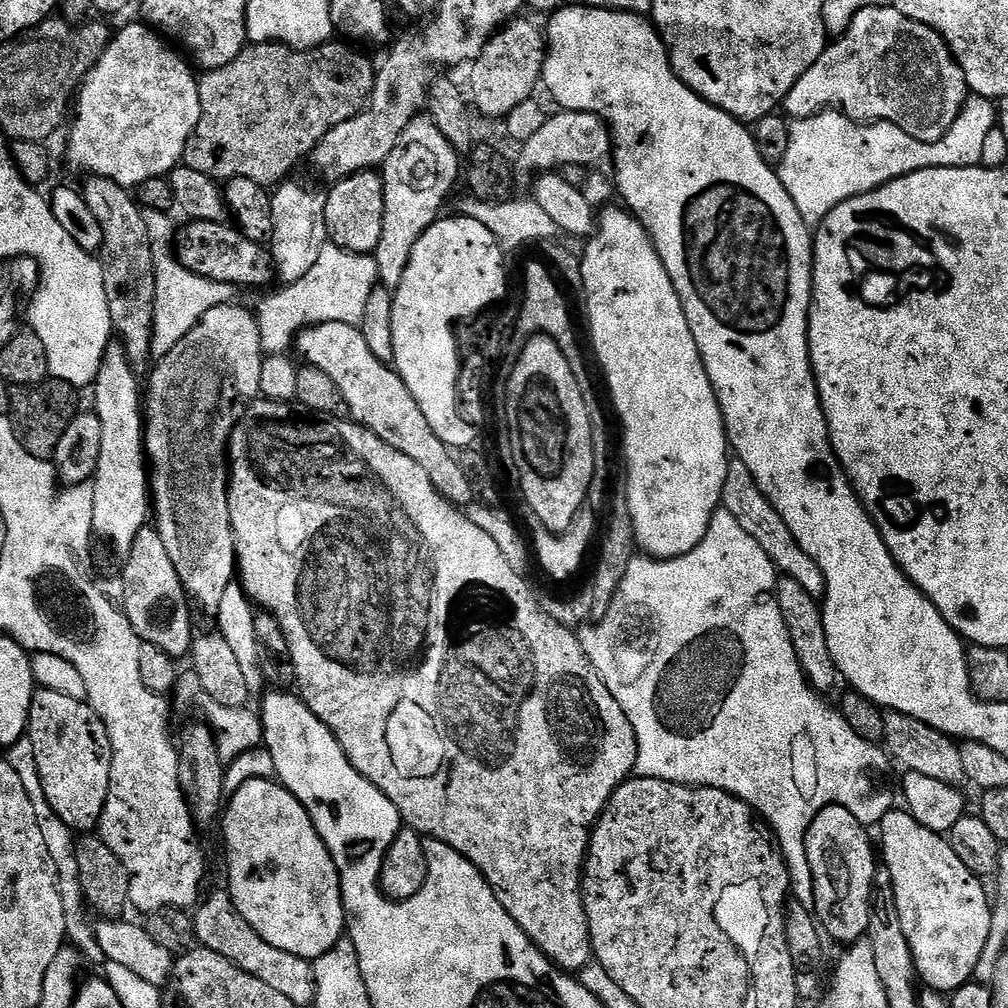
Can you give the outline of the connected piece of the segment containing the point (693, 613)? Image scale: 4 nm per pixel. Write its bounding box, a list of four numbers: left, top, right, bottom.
[579,506,893,910]

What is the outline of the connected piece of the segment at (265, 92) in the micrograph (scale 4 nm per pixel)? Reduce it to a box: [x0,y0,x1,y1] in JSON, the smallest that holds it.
[182,42,376,186]

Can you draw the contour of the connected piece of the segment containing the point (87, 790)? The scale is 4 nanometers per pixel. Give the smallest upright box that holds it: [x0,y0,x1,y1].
[26,688,112,833]

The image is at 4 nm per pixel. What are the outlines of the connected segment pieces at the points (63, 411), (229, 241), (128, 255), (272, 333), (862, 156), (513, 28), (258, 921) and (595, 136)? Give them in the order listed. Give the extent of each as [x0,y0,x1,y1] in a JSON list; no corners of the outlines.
[[10,379,77,460],[174,220,274,288],[82,175,156,374],[254,243,378,354],[778,95,997,226],[470,19,546,118],[222,779,346,962],[520,111,610,174]]

